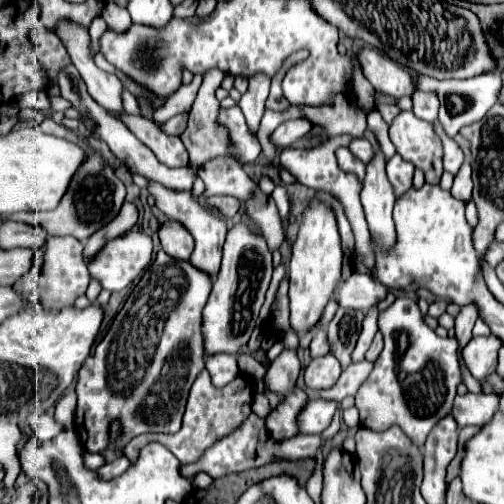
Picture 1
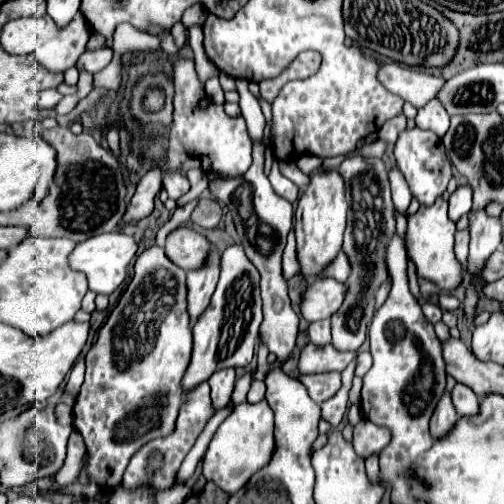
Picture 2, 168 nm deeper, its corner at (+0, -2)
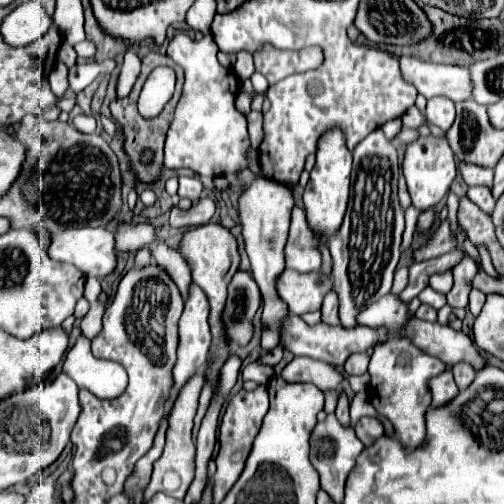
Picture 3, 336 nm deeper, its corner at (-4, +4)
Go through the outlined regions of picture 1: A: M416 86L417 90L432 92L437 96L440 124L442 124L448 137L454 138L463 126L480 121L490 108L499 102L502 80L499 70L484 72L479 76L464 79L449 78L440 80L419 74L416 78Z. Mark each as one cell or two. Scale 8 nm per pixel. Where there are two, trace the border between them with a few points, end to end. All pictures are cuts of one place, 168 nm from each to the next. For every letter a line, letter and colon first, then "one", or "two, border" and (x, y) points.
A: one

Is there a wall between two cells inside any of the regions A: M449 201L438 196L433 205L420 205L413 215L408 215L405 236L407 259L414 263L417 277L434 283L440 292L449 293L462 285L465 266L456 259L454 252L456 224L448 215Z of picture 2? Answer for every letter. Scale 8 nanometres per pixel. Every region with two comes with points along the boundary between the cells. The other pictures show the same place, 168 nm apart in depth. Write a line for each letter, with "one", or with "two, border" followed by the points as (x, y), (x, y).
A: one

